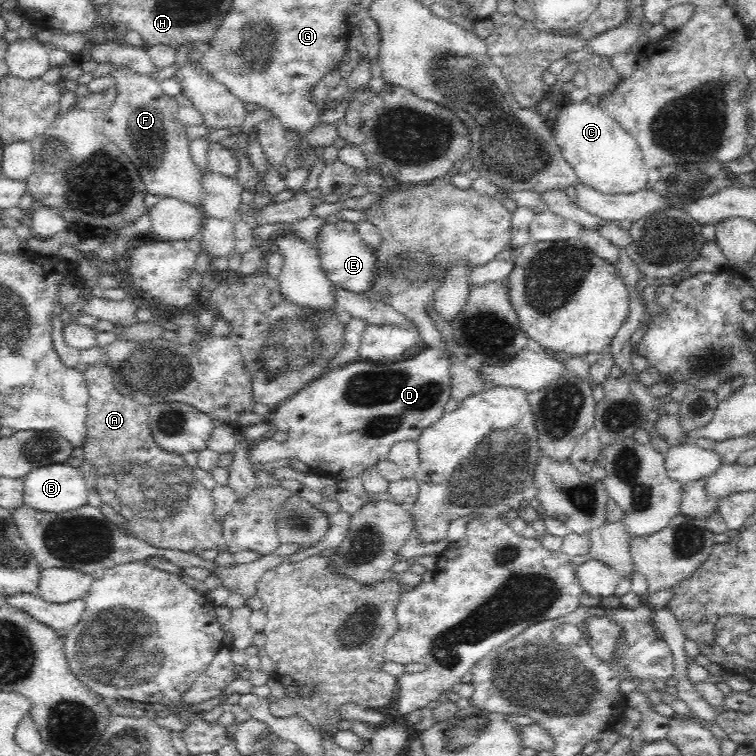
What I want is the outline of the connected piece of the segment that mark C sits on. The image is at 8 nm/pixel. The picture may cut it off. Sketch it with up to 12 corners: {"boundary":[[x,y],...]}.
{"boundary":[[557,105],[557,146],[600,194],[647,189],[638,142],[600,105]]}

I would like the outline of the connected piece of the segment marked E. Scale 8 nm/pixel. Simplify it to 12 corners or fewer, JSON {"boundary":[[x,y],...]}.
{"boundary":[[353,222],[324,223],[315,242],[332,286],[372,289],[376,250]]}

